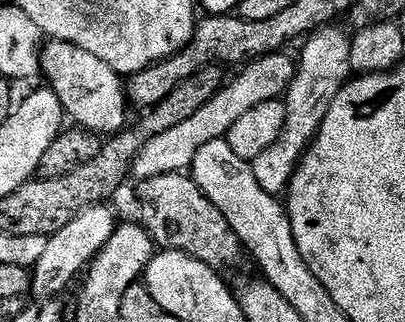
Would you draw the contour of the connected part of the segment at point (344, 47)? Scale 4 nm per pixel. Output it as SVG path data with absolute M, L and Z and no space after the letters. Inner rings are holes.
M330 24L321 27L314 34L304 39L305 47L301 50L301 59L295 62L293 78L289 88L283 95L285 104L285 123L281 134L273 141L271 148L267 148L259 156L251 160L255 180L259 180L263 192L274 196L281 196L289 189L289 182L293 178L301 157L309 149L315 135L327 116L327 108L335 100L335 96L350 81L351 71L349 57L351 56L351 41L340 30L340 25Z

